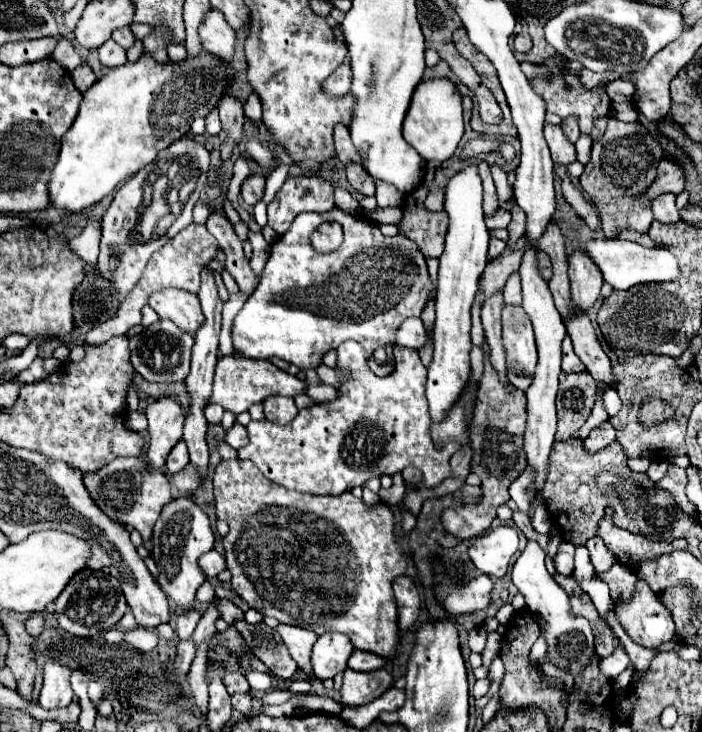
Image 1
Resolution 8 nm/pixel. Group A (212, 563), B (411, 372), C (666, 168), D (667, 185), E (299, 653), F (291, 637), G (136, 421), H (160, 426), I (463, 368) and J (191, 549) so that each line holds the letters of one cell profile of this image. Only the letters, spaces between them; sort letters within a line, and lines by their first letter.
A
B
C D
E F
G
H
I
J

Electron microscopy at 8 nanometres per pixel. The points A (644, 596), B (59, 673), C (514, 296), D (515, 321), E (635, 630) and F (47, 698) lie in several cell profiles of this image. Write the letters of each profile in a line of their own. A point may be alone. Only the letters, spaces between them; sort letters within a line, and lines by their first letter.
A E
B F
C
D

